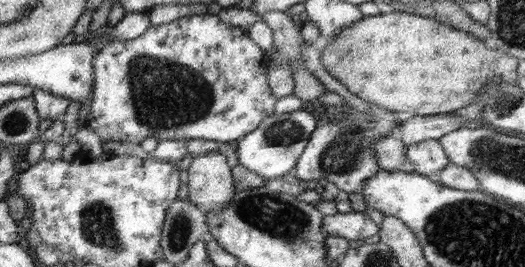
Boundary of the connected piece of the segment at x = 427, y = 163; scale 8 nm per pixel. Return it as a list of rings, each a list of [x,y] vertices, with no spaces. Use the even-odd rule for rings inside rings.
[[[426,141],[412,144],[406,148],[406,163],[415,174],[428,177],[434,172],[440,173],[450,167],[452,162],[439,141]]]

